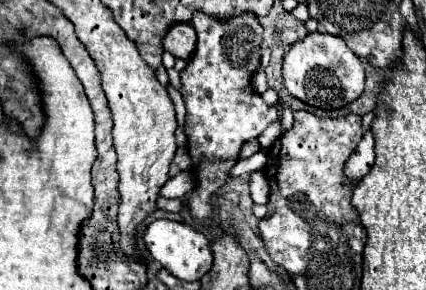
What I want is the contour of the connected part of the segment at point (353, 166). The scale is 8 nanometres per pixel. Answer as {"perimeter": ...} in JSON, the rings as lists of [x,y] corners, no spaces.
{"perimeter":[[[369,128],[365,132],[365,136],[361,138],[361,142],[357,144],[355,152],[349,156],[349,160],[345,162],[345,174],[349,180],[361,180],[373,166],[375,162],[375,148],[373,148],[373,142],[375,142],[375,136],[373,136],[373,130]]]}

